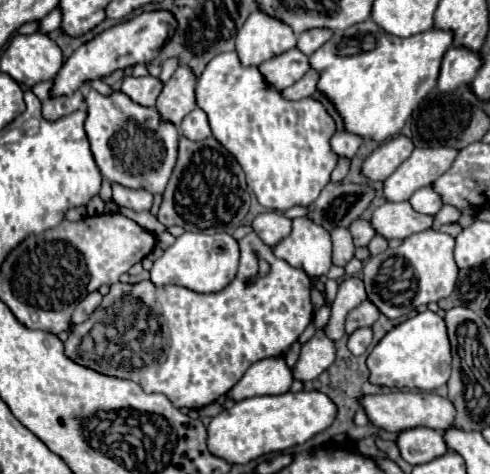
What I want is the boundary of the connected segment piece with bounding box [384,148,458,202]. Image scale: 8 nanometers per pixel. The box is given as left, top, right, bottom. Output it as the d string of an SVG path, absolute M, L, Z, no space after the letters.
M416 148L410 158L384 180L384 198L404 202L418 188L432 186L432 182L452 166L456 154L458 150L454 148Z

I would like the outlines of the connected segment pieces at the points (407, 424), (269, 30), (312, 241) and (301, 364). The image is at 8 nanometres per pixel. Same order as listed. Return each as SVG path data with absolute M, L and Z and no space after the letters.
M386 392L386 394L364 394L358 398L358 404L366 412L372 426L382 428L386 432L402 432L410 428L432 428L446 430L454 422L454 404L448 398L436 394L420 394L420 392Z
M254 10L236 34L236 54L242 66L260 66L262 62L284 54L296 46L296 34L284 22L266 18Z
M294 218L292 234L274 246L274 256L300 268L308 278L328 274L332 266L330 234L308 218Z
M322 306L320 310L316 310L316 334L302 344L300 350L300 358L292 368L292 374L296 380L308 382L318 378L324 370L328 370L336 358L336 348L334 342L330 338L326 338L326 334L322 334L322 326L326 326L326 318L330 318L330 308Z

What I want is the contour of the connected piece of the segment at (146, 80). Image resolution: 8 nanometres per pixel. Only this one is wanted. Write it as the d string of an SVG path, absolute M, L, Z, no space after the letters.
M128 76L122 82L122 92L140 106L154 106L160 90L162 90L162 82L152 76L144 76L144 78Z

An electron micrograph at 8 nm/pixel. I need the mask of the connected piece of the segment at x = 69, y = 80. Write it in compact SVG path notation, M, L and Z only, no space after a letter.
M158 10L158 12L144 12L134 16L128 22L120 22L108 30L104 30L102 34L98 34L96 38L92 38L90 42L82 44L58 70L50 96L58 98L58 96L70 96L76 90L80 90L86 82L96 80L96 78L106 78L110 76L114 70L124 70L128 66L136 66L136 64L148 64L152 62L160 48L164 46L164 42L170 38L172 30L170 26L174 26L174 18L170 18L170 14L166 14L166 10Z

